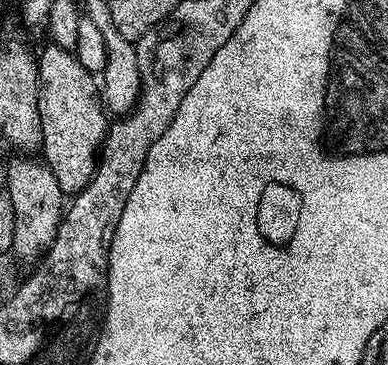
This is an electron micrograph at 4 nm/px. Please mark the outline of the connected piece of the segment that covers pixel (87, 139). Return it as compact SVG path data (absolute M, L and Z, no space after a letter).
M47 45L37 56L38 104L42 126L41 158L49 167L63 196L73 197L92 181L102 143L106 140L108 115L95 76L80 65L73 50Z

